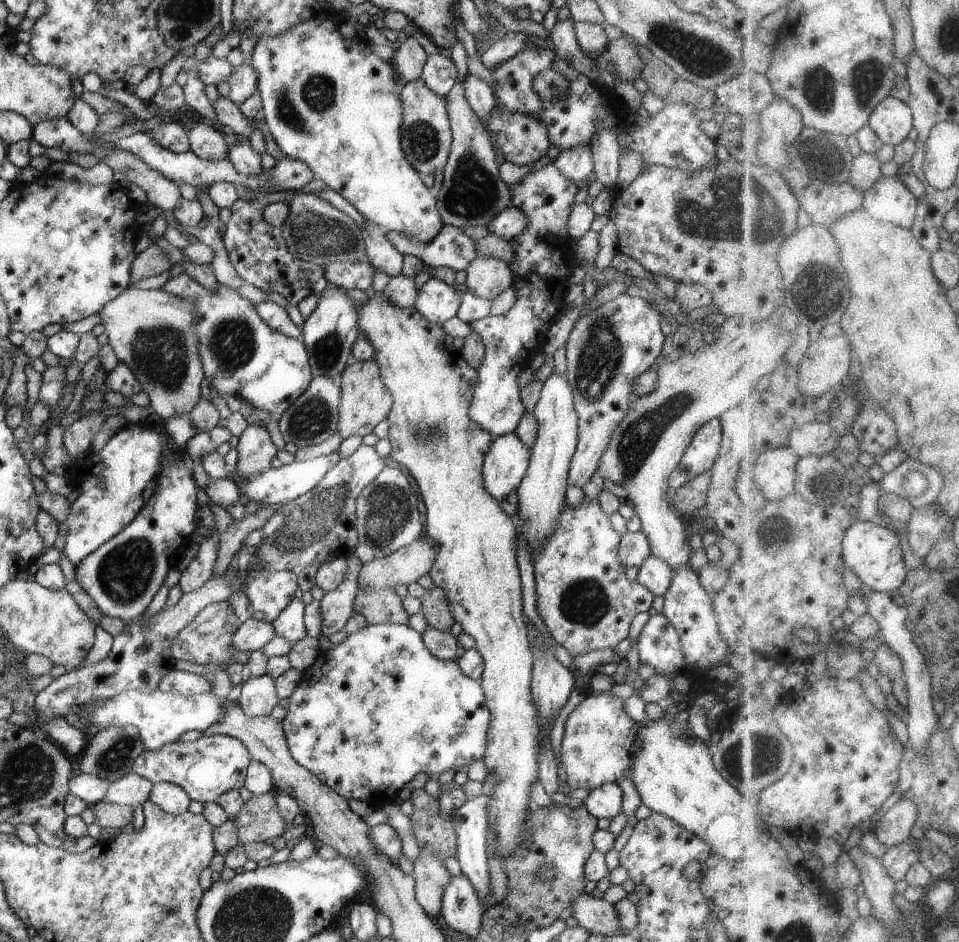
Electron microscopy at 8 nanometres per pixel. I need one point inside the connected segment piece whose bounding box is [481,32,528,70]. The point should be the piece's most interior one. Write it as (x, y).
(502, 50)

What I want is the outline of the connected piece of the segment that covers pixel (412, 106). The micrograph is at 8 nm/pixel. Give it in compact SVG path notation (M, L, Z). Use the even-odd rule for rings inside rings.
M422 78L408 82L400 94L402 102L402 150L412 169L422 176L428 176L444 170L452 148L452 130L446 110L446 102L438 94L434 94L424 84Z

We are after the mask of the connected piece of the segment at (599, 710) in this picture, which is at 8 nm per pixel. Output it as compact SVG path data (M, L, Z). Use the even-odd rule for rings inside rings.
M587 688L584 700L568 715L560 762L572 791L581 788L592 791L604 784L617 783L626 776L640 724L626 713L623 701L610 691Z

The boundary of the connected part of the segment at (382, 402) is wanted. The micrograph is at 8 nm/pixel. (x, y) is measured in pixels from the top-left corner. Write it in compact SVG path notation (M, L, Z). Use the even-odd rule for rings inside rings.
M374 360L351 361L341 374L343 381L341 402L338 408L337 433L342 439L356 434L365 437L373 432L376 425L388 417L393 404L392 394L384 386L380 368Z

